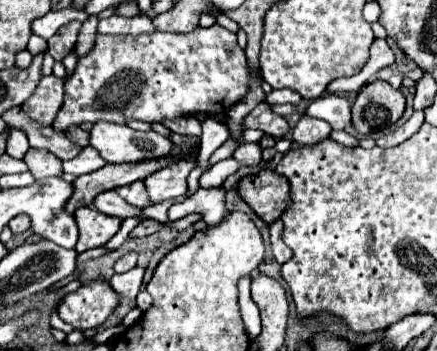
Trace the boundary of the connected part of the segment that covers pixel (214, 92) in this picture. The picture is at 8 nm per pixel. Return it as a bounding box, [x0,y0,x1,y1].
[53,25,261,131]

